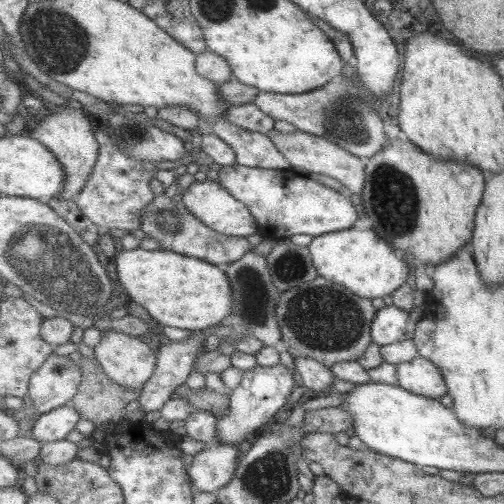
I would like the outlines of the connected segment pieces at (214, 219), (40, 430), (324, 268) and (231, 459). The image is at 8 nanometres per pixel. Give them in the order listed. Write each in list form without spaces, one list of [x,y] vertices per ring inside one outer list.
[[[214,176],[206,178],[203,182],[195,181],[191,184],[184,193],[182,201],[201,222],[218,233],[250,237],[260,232],[259,223],[250,207],[235,198]]]
[[[69,402],[66,406],[40,416],[30,437],[43,443],[64,440],[69,436],[69,432],[75,431],[79,420],[79,411],[75,409],[73,402]]]
[[[351,228],[333,234],[327,233],[314,237],[307,247],[312,252],[314,265],[321,276],[346,286],[361,298],[383,298],[392,295],[400,286],[411,282],[413,277],[413,267],[409,260],[399,260],[395,248],[389,242],[381,240],[373,230]]]
[[[206,445],[188,469],[192,491],[215,492],[227,486],[236,476],[239,460],[237,445]]]

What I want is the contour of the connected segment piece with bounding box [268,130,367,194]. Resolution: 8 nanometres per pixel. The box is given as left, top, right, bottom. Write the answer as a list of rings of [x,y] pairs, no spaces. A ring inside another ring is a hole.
[[[295,130],[292,133],[283,133],[279,131],[271,131],[268,134],[271,140],[278,146],[278,149],[286,156],[294,170],[302,173],[316,172],[326,175],[340,183],[343,182],[347,188],[351,188],[353,192],[361,194],[363,186],[366,183],[366,166],[367,161],[362,157],[351,154],[346,148],[339,143],[333,142],[324,136],[317,136],[308,132]]]

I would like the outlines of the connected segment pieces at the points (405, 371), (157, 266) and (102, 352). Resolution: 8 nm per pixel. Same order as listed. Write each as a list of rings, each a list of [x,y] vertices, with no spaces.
[[[419,355],[412,362],[403,362],[397,365],[399,386],[415,395],[426,398],[439,399],[447,394],[447,380],[443,372],[430,359]]]
[[[122,249],[115,257],[116,270],[120,284],[129,294],[129,298],[142,306],[148,314],[162,326],[173,326],[183,330],[205,330],[221,322],[234,305],[233,286],[226,271],[220,270],[215,263],[179,254],[172,250]]]
[[[115,329],[102,331],[102,338],[93,349],[95,357],[103,366],[107,376],[119,386],[125,386],[131,390],[142,390],[158,367],[156,346],[140,336],[133,336],[126,332]]]

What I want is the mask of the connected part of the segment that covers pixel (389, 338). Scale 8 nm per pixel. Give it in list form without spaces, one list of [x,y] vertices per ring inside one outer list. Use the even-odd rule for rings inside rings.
[[[392,304],[378,310],[372,324],[372,337],[384,347],[405,338],[409,329],[409,311]]]

